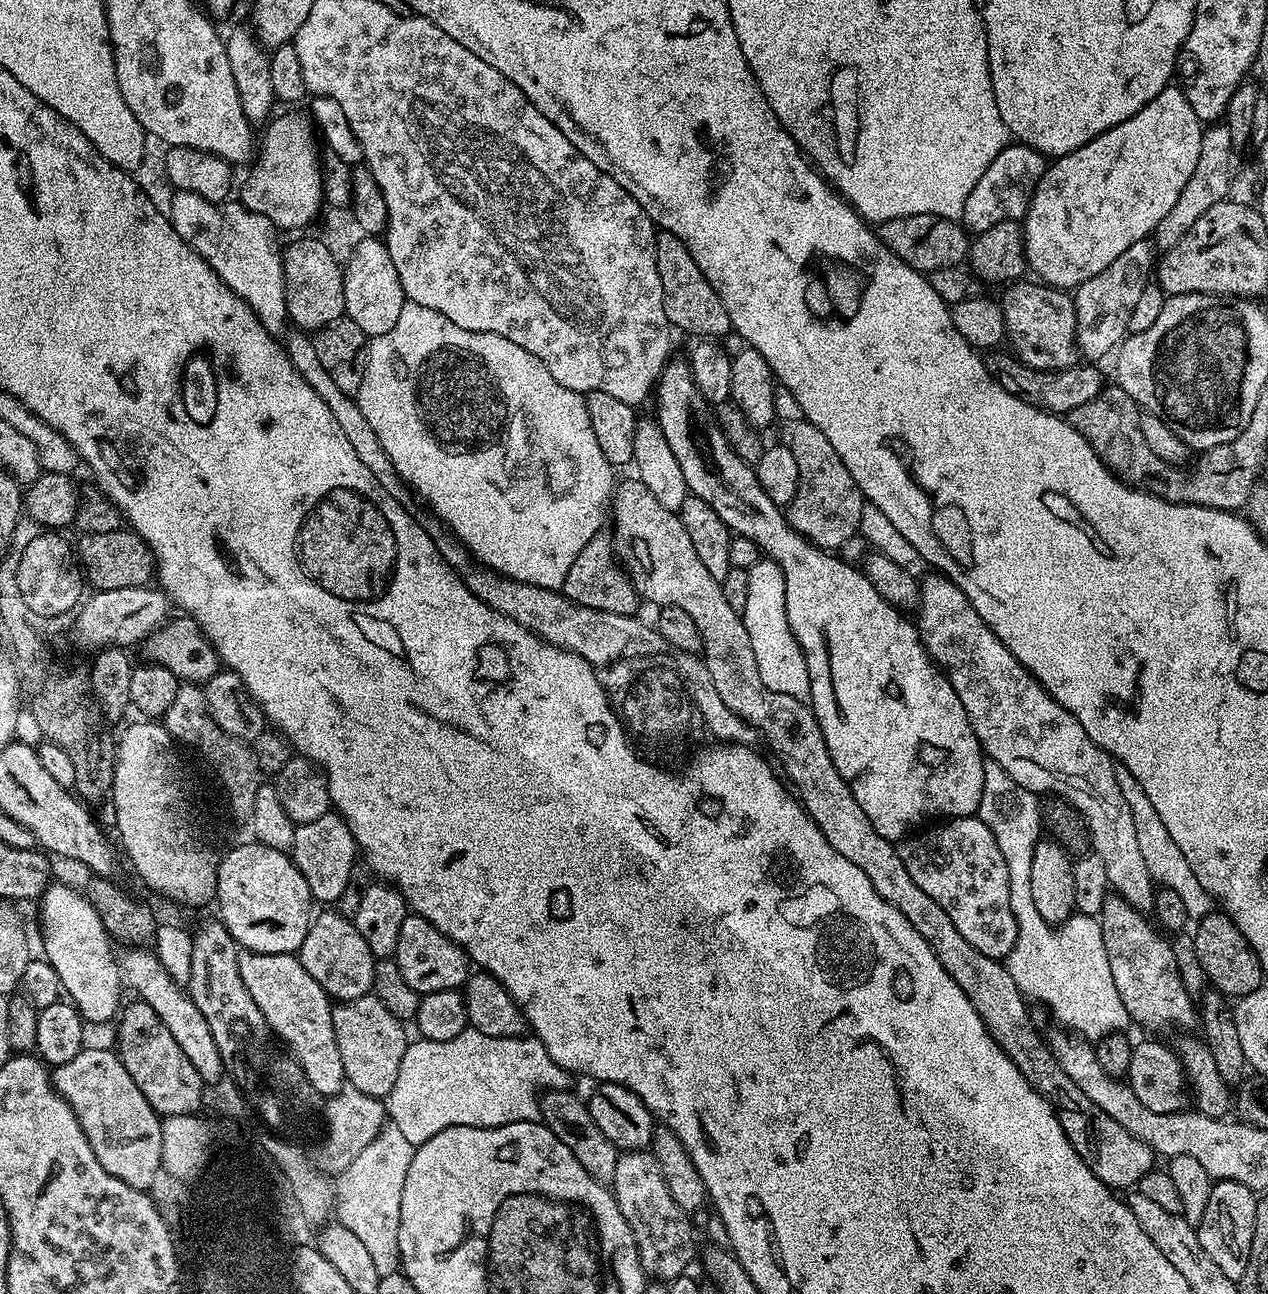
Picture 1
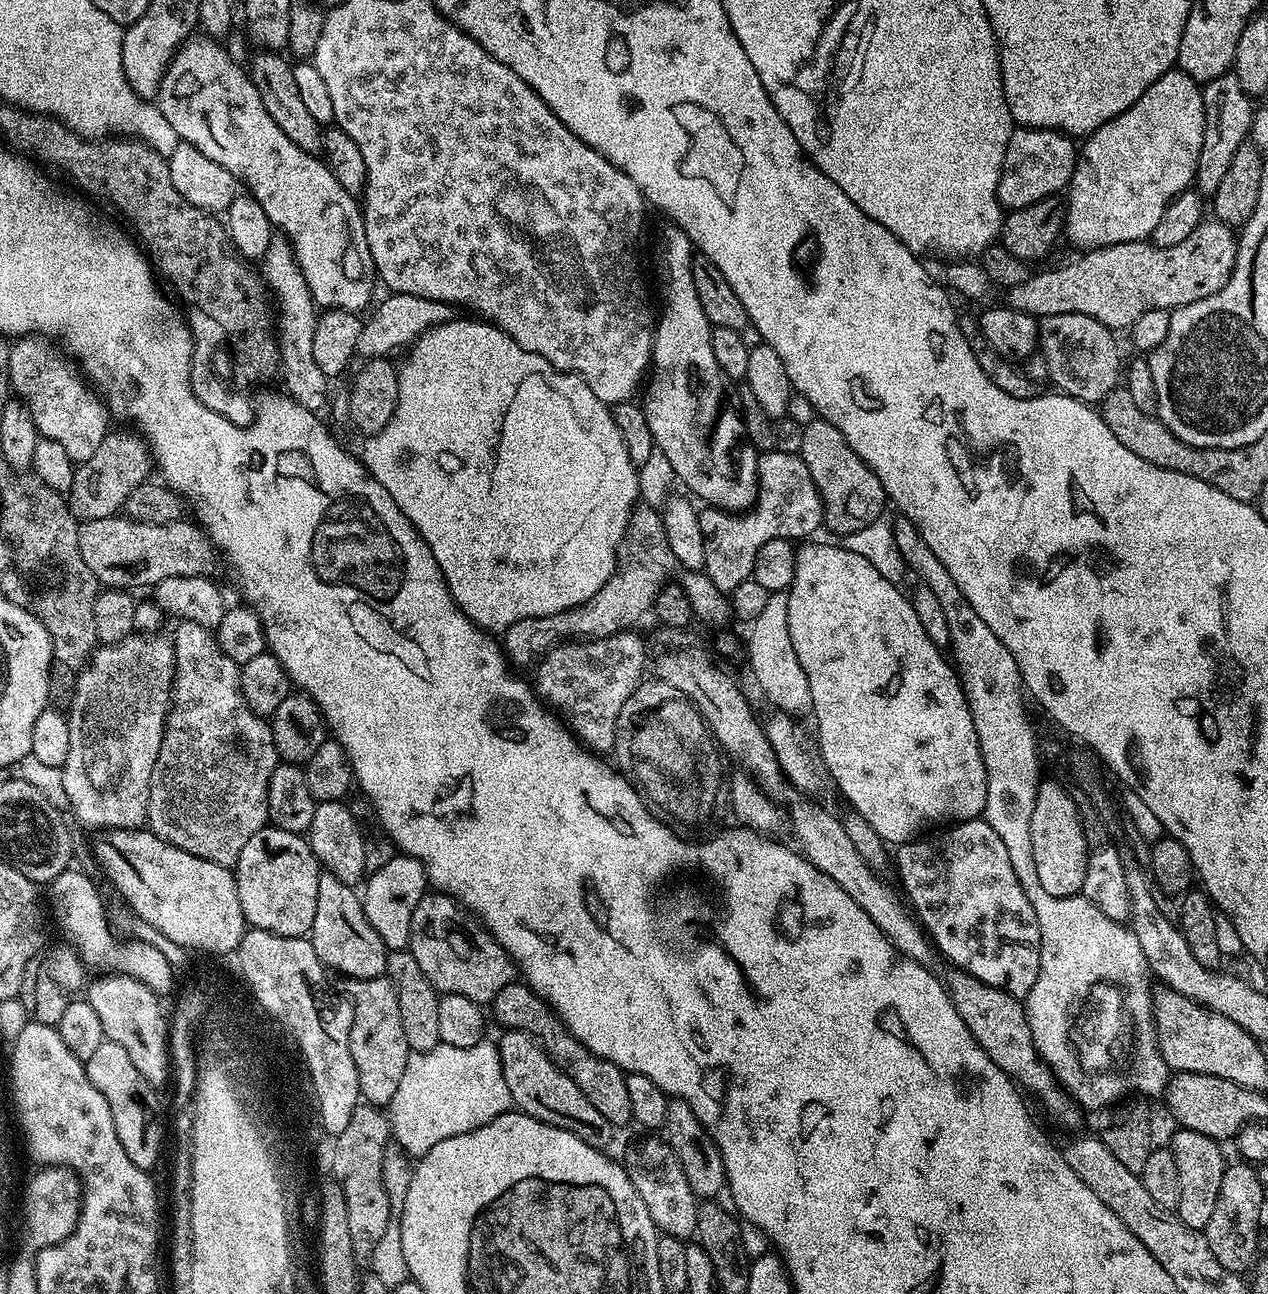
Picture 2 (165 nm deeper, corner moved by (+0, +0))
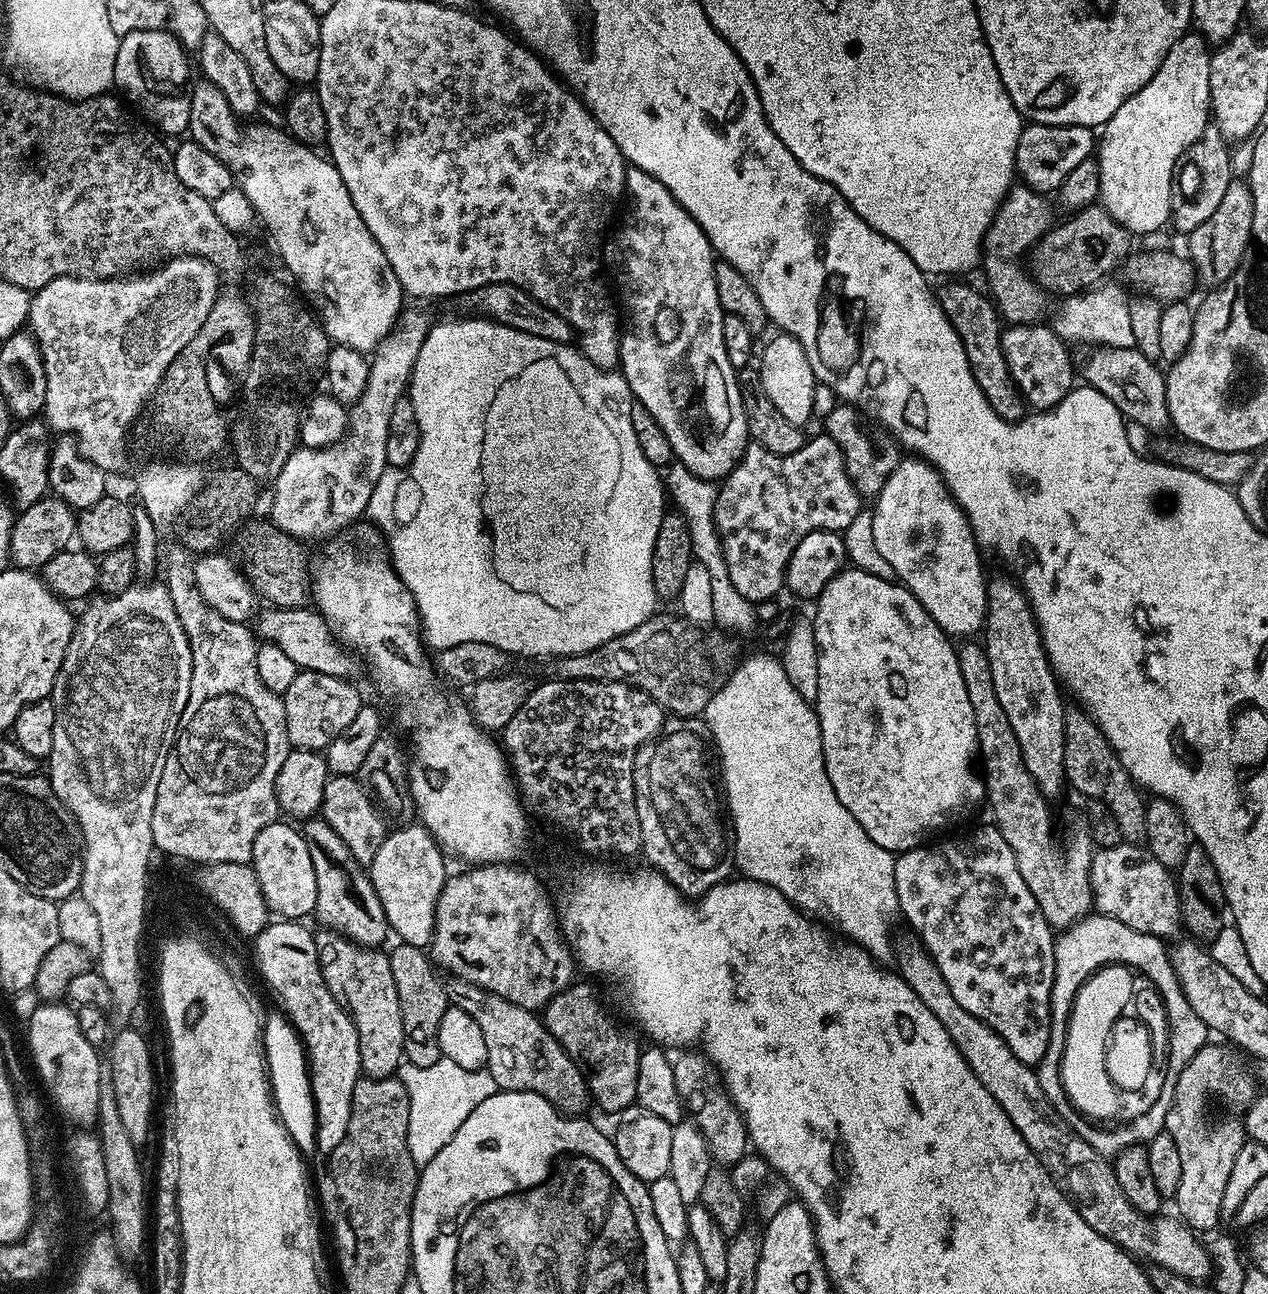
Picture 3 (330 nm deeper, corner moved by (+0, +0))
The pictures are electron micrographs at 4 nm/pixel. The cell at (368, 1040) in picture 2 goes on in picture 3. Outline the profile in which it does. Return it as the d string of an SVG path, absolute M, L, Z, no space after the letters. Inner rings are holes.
M320 930L315 933L320 949L322 978L335 1000L344 1005L358 1034L360 1070L367 1079L396 1076L404 1060L402 1006L398 1006L398 989L390 974L388 952L380 948L363 948L339 932Z

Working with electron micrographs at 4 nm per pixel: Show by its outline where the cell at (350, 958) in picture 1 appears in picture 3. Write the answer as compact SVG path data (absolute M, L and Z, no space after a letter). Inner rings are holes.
M323 818L303 821L302 831L310 850L310 862L314 862L314 878L318 878L315 919L320 919L325 929L339 932L363 948L380 948L383 940L390 936L390 929L365 865L356 861L354 854L350 854L350 846L342 842L342 838Z

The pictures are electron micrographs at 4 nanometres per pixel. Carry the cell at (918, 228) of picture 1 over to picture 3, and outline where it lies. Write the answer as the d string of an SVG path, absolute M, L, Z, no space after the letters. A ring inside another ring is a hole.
M1099 203L1089 204L1069 216L1072 217L1065 224L1057 223L1041 240L1037 240L1026 260L1032 279L1045 292L1057 292L1060 298L1074 296L1099 285L1103 281L1100 279L1110 275L1115 268L1117 271L1133 251L1133 233L1114 222Z

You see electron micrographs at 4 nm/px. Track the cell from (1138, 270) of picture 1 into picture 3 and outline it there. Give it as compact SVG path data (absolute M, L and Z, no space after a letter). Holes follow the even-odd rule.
M1215 126L1194 142L1180 155L1178 171L1174 177L1172 186L1172 214L1171 227L1176 227L1181 234L1187 234L1198 230L1210 214L1214 214L1215 208L1222 202L1226 194L1226 186L1230 186L1234 179L1232 170L1232 154L1229 141L1222 138L1222 134Z

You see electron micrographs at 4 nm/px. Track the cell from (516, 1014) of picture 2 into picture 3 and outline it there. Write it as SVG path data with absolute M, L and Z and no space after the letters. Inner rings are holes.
M573 983L572 987L559 992L542 1009L542 1019L546 1030L554 1034L556 1041L566 1050L566 1054L580 1065L587 1081L591 1099L604 1112L619 1114L628 1107L636 1104L636 1091L638 1090L638 1062L642 1051L641 1045L636 1045L636 1040L628 1032L623 1032L612 1021L610 1013L604 1009L600 996L588 984Z

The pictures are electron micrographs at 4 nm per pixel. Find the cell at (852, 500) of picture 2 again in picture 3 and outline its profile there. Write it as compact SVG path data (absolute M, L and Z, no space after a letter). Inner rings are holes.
M843 402L837 403L829 416L822 420L822 426L826 435L838 442L844 455L846 474L852 485L860 491L861 497L875 498L882 486L886 486L886 478L890 478L890 474L902 459L901 449L893 440L891 432L879 426L868 429L869 425L862 419L861 413L851 404Z

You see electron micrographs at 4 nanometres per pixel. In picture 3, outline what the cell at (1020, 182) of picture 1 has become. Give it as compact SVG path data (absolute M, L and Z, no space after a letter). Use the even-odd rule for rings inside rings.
M1029 123L1020 132L1018 150L1016 151L1016 176L1027 187L1041 194L1052 194L1064 183L1065 178L1078 166L1078 162L1086 162L1094 152L1094 132L1091 128L1070 126L1069 124L1034 124Z

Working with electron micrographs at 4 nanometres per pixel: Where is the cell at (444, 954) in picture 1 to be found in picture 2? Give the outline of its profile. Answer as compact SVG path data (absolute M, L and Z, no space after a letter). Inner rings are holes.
M425 891L418 906L414 906L414 918L410 918L410 938L406 950L414 954L419 968L422 969L422 974L426 974L430 986L434 986L437 992L446 996L462 994L470 998L470 1002L481 1006L491 1005L498 990L502 990L502 986L513 983L518 976L516 965L512 963L506 950L492 937L488 929L461 908L457 900L453 900L444 892Z

